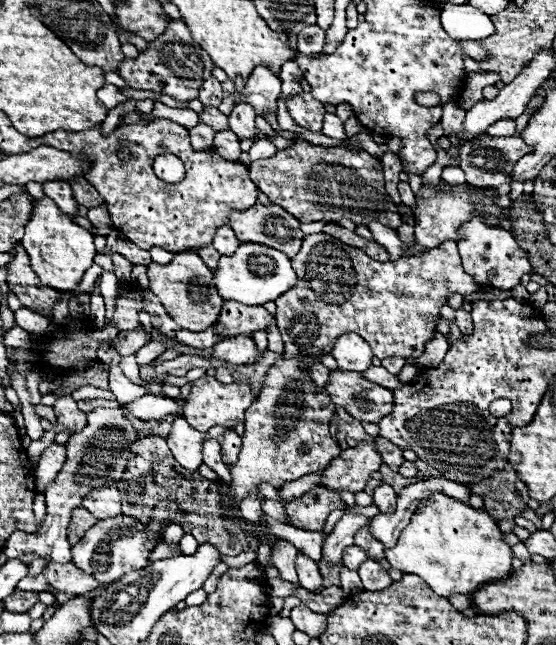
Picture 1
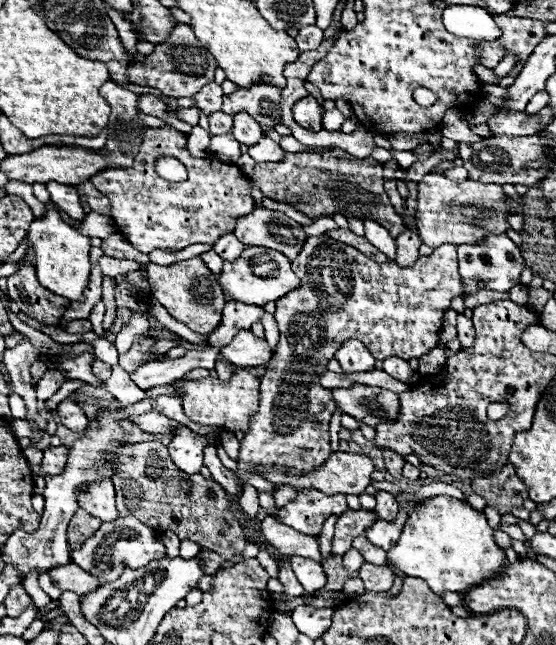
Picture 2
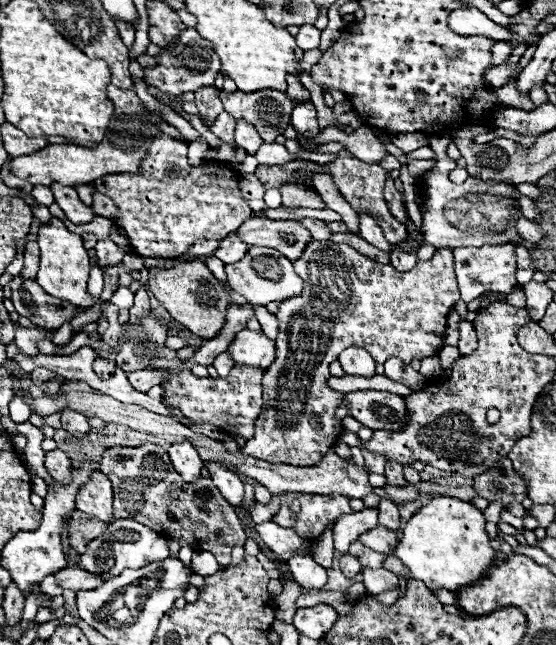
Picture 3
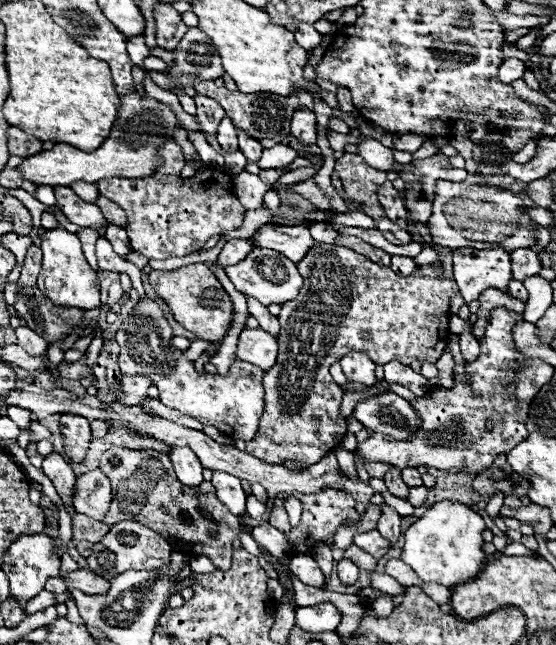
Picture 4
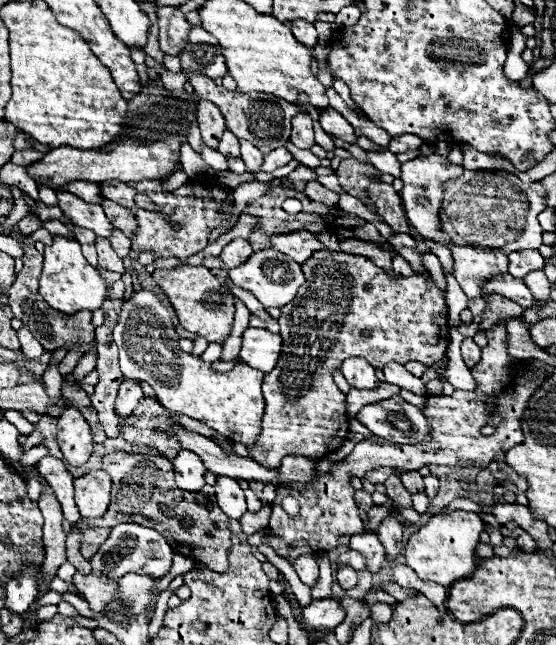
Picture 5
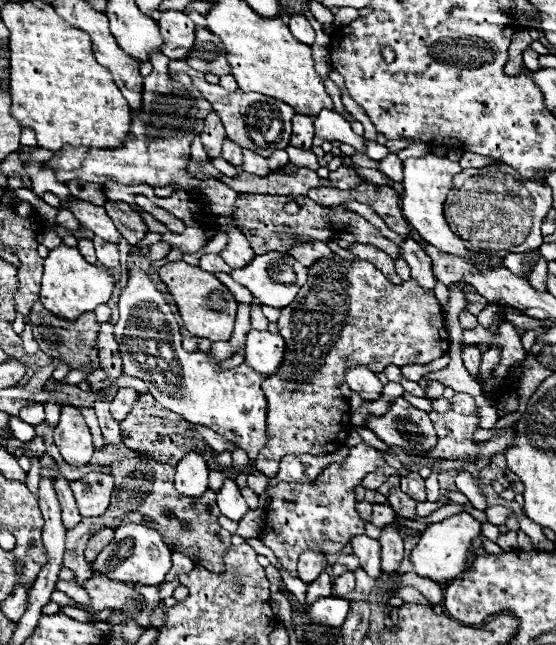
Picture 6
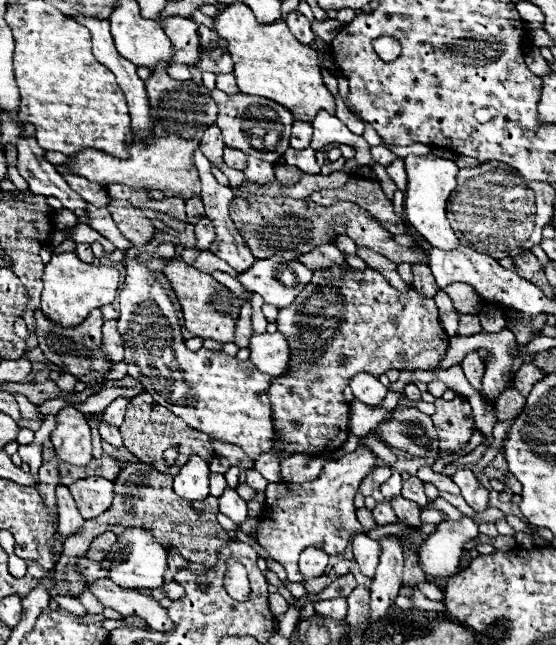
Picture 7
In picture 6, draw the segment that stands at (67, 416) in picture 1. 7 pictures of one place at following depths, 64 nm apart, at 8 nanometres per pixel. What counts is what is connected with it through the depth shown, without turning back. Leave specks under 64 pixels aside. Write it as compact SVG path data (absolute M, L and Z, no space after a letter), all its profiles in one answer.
M62 406L60 412L60 424L54 428L54 444L58 446L62 458L70 466L86 466L94 454L92 446L92 434L80 414L74 406Z

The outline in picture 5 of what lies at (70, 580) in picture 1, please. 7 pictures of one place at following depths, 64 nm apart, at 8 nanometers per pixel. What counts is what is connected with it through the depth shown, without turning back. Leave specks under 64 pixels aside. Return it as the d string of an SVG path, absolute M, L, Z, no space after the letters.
M76 572L72 584L82 592L84 600L90 602L90 608L94 612L102 612L106 604L116 600L116 592L118 592L116 580L110 580L106 576L96 576L96 574L82 576Z

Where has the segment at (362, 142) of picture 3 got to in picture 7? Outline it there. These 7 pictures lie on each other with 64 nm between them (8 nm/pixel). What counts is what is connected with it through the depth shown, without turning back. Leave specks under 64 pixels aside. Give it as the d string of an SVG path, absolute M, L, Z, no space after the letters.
M394 160L386 170L388 170L390 178L396 182L398 190L406 192L406 188L408 188L408 178L406 178L406 172L404 172L404 162L402 162L402 160Z

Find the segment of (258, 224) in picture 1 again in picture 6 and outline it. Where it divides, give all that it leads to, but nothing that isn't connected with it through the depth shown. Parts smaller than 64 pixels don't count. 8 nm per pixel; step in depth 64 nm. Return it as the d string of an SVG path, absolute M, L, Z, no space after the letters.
M310 242L310 244L294 244L290 248L290 256L294 256L298 262L302 262L304 266L312 266L314 262L322 260L322 258L334 258L336 254L328 248L326 242Z

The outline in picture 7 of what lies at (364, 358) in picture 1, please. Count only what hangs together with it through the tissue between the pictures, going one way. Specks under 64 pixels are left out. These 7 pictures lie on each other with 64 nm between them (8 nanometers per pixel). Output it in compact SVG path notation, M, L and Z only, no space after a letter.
M360 372L356 374L352 380L350 380L350 388L354 392L354 398L362 404L366 404L368 408L378 408L382 406L382 400L388 392L388 388L384 384L378 382L378 378L366 374L366 372Z

